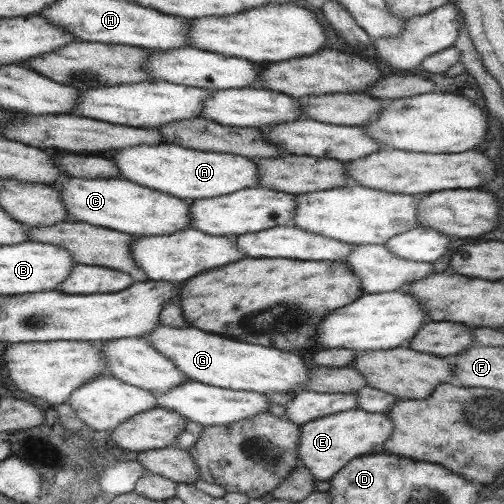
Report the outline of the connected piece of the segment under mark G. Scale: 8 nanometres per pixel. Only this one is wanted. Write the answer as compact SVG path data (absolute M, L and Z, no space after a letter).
M159 323L151 334L143 337L153 348L188 376L189 381L209 384L229 390L297 394L304 390L305 381L309 381L305 362L289 351L275 350L255 346L256 343L236 342L223 336L198 330L196 327L177 328Z

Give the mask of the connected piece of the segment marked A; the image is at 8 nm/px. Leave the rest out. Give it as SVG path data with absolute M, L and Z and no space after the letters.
M173 143L131 146L107 157L113 158L119 166L123 179L189 201L235 193L239 189L258 186L261 180L257 164L244 155L193 150Z

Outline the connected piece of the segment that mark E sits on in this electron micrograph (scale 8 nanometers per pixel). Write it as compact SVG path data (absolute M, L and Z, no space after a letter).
M361 408L347 410L309 421L300 426L299 449L301 465L313 475L316 480L330 481L340 470L355 457L373 453L382 453L387 436L391 434L391 424L383 413L371 413Z

